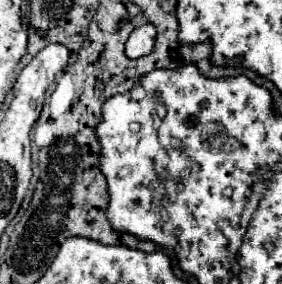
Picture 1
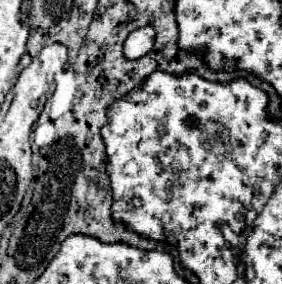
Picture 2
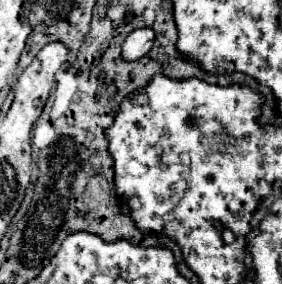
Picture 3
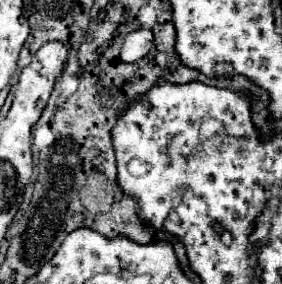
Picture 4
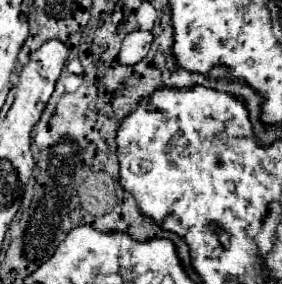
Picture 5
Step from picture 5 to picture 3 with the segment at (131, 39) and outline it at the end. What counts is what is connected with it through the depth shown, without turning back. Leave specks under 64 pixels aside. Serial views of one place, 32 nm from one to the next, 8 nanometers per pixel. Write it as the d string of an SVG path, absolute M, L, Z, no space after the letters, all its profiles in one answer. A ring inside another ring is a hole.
M140 28L134 30L126 36L124 46L122 46L122 58L124 60L140 60L142 56L146 56L152 48L154 42L154 30L152 28Z

